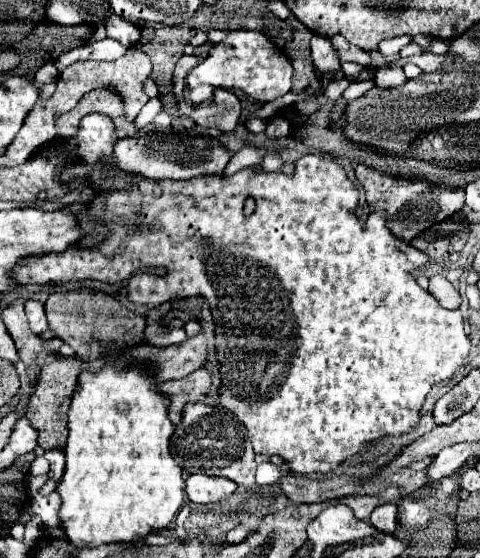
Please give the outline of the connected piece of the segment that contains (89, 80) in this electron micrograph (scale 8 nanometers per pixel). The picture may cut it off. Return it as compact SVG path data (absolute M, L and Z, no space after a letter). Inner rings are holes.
M131 46L127 50L127 54L121 56L119 60L115 60L115 62L93 62L93 60L75 62L61 72L61 76L57 80L57 90L47 100L47 108L53 110L55 116L61 116L61 114L73 110L77 106L77 102L87 92L93 92L97 88L109 88L109 90L115 90L123 98L125 118L129 122L133 122L137 118L139 110L143 108L143 104L147 104L147 100L149 100L149 96L143 92L143 80L149 76L149 72L151 72L151 60L147 58L147 54L137 50L137 46Z

